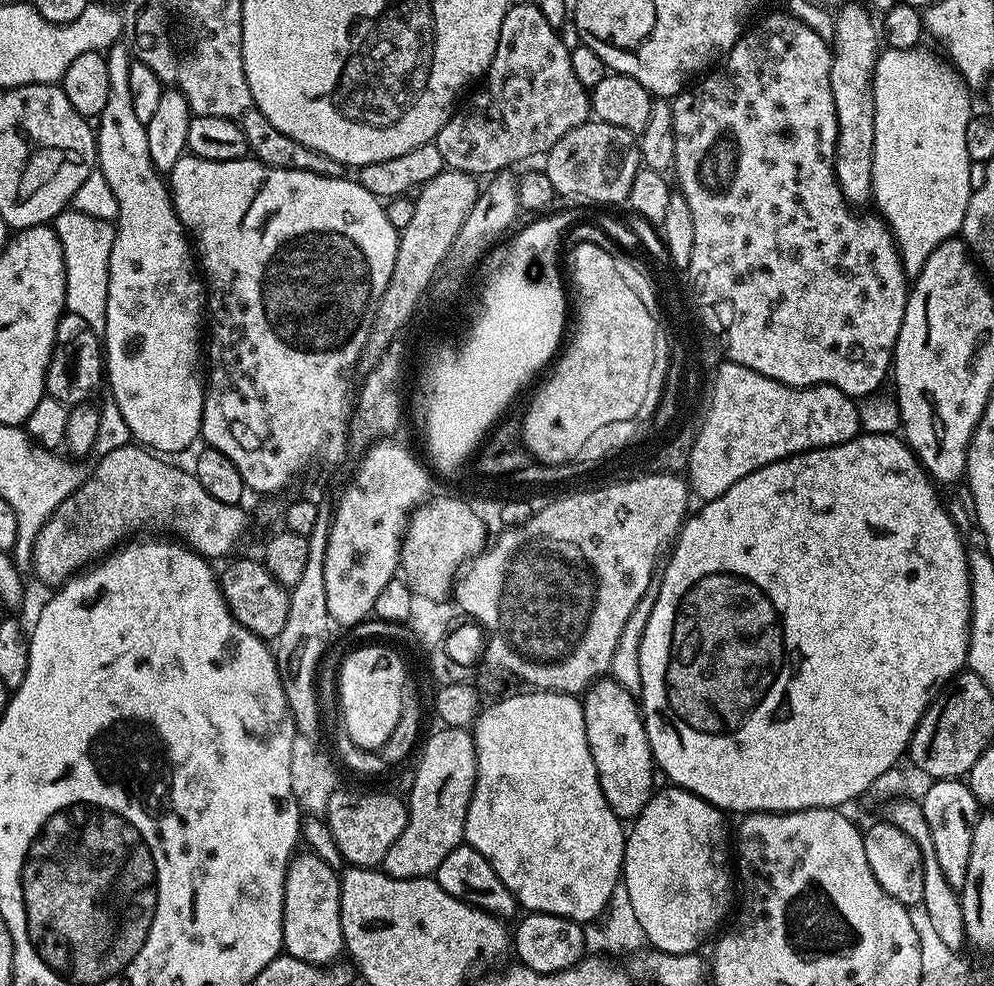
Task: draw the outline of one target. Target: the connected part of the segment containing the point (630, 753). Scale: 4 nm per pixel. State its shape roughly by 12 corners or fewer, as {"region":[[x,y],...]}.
{"region":[[601,678],[583,693],[602,794],[634,818],[654,791],[637,697]]}

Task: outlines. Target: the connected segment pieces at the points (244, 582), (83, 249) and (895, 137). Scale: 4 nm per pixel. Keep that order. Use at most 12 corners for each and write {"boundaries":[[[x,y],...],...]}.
{"boundaries":[[[259,559],[219,573],[228,611],[275,641],[290,614],[289,589]],[[67,208],[65,307],[103,335],[115,223]],[[924,46],[876,60],[875,211],[915,278],[961,235],[972,96]]]}

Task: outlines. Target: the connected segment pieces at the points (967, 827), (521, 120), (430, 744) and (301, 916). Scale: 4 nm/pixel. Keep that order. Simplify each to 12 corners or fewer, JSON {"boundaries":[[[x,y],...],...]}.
{"boundaries":[[[963,779],[938,780],[919,803],[938,867],[959,890],[978,805]],[[535,2],[513,3],[470,107],[436,135],[488,178],[588,123]],[[444,726],[419,749],[408,821],[382,863],[432,876],[464,840],[476,742]],[[292,857],[283,951],[327,966],[344,952],[340,877]]]}

